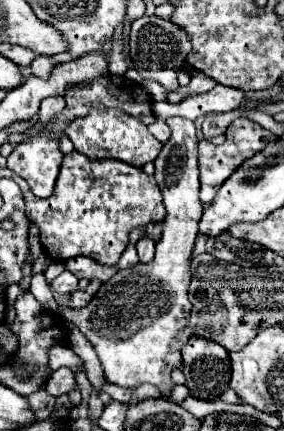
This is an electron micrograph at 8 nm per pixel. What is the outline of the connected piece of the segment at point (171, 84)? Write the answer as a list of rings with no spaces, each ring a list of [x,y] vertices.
[[[162,69],[162,71],[156,71],[156,73],[144,73],[144,77],[158,81],[158,83],[160,83],[164,89],[168,89],[168,91],[180,89],[180,83],[178,83],[178,79],[176,79],[176,71]]]

